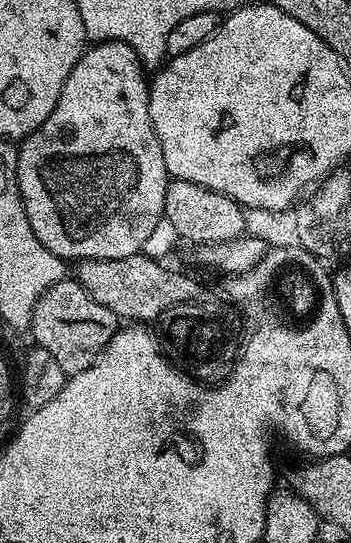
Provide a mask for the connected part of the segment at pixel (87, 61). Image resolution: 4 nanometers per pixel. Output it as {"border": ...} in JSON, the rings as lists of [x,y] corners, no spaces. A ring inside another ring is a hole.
{"border":[[[97,42],[89,45],[84,55],[74,64],[70,76],[66,76],[66,84],[62,84],[62,92],[58,96],[58,104],[54,104],[54,112],[46,116],[46,120],[38,129],[32,131],[18,146],[18,184],[22,192],[22,200],[26,208],[26,216],[30,220],[30,228],[34,228],[34,236],[54,252],[54,256],[65,260],[83,260],[86,258],[101,258],[102,260],[118,260],[122,256],[134,256],[143,251],[146,238],[154,226],[164,217],[163,200],[170,181],[166,164],[162,160],[162,148],[158,144],[158,136],[150,120],[150,104],[148,103],[148,88],[150,85],[146,67],[140,61],[138,52],[125,42]]]}

